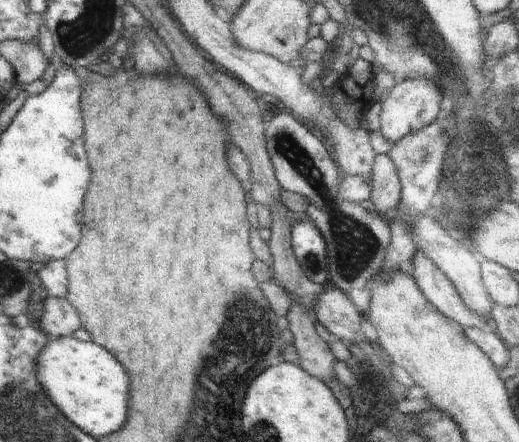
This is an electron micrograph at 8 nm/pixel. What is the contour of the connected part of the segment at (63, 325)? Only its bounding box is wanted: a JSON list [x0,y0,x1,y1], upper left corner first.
[41,296,82,337]

